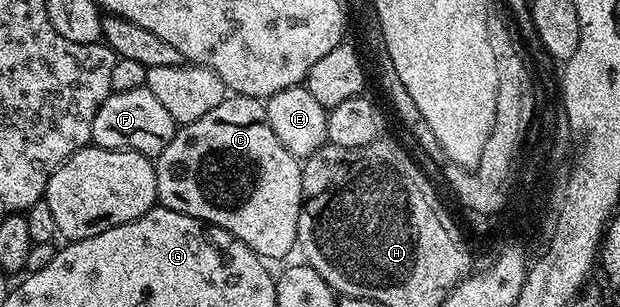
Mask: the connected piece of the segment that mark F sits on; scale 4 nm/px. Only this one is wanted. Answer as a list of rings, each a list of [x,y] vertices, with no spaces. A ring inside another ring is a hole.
[[[147,86],[134,90],[109,92],[108,97],[98,106],[98,114],[94,114],[91,143],[98,148],[113,148],[119,152],[137,152],[149,158],[155,158],[166,150],[166,146],[174,138],[178,125],[166,111],[166,106],[150,94]]]

